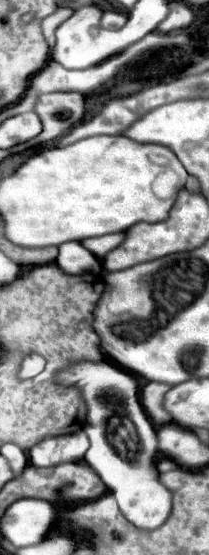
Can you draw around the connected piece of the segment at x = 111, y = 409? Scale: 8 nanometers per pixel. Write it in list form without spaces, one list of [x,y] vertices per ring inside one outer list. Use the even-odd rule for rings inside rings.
[[[78,361],[78,363],[70,363],[62,371],[58,371],[56,381],[64,387],[76,387],[84,397],[86,423],[83,429],[90,439],[90,449],[86,451],[84,459],[100,475],[100,479],[106,483],[106,487],[114,493],[122,515],[140,529],[160,527],[170,515],[172,495],[166,491],[164,485],[158,483],[158,471],[152,463],[154,455],[156,455],[156,439],[154,439],[156,429],[154,429],[152,421],[148,421],[148,415],[140,403],[140,379],[110,361]],[[126,423],[132,423],[130,433],[120,433],[122,429],[126,431]]]

